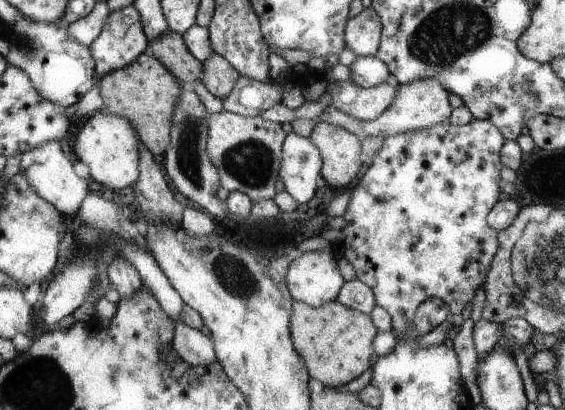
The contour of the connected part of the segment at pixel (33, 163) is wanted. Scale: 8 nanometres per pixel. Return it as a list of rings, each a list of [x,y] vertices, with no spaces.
[[[47,141],[45,145],[36,146],[22,154],[20,171],[28,183],[63,215],[77,213],[82,200],[90,193],[90,179],[82,178],[75,173],[71,160],[65,156],[63,142]]]

